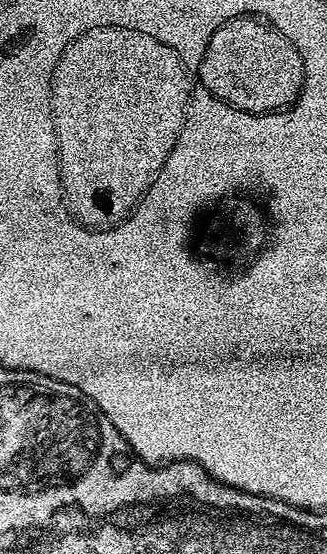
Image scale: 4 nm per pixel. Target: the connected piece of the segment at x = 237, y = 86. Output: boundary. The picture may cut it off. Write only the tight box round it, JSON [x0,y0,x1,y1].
[204,22,300,110]

